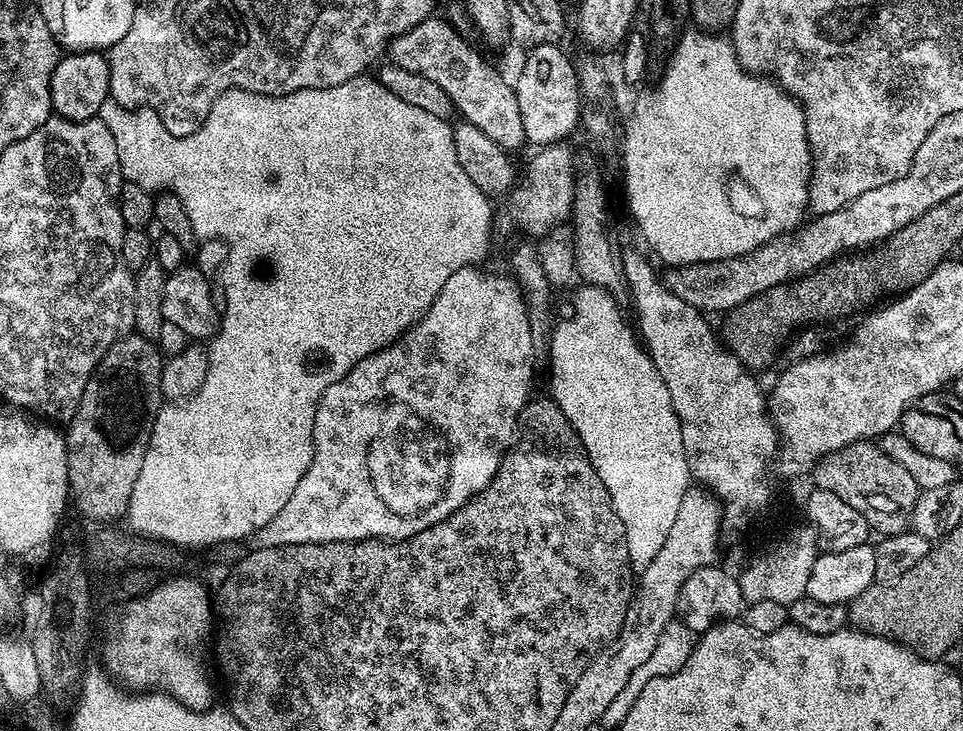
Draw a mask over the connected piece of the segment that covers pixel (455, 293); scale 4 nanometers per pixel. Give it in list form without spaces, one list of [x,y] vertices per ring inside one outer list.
[[[473,266],[454,270],[450,278],[446,278],[446,286],[434,298],[430,310],[413,328],[393,342],[381,352],[362,358],[347,372],[342,379],[333,380],[328,389],[320,396],[314,414],[312,427],[312,461],[306,474],[294,486],[294,494],[290,494],[290,502],[274,514],[274,518],[252,533],[250,544],[258,550],[270,550],[278,546],[294,546],[295,544],[325,544],[339,540],[386,540],[395,542],[405,540],[438,522],[442,522],[454,510],[458,510],[466,501],[477,496],[482,489],[496,477],[496,471],[504,461],[504,453],[508,451],[518,432],[524,407],[528,405],[532,388],[532,347],[530,346],[530,318],[528,307],[524,305],[524,293],[511,275],[495,276],[492,272],[483,272],[483,267]]]

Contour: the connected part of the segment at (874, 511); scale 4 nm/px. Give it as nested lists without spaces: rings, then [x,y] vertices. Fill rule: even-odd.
[[[865,438],[856,441],[856,444],[860,456],[860,472],[844,474],[848,464],[834,462],[834,478],[820,478],[817,487],[822,491],[830,491],[854,510],[858,510],[866,518],[873,533],[880,532],[881,537],[898,535],[911,525],[914,504],[922,490],[904,467],[898,466],[894,458],[880,449],[879,443]]]

